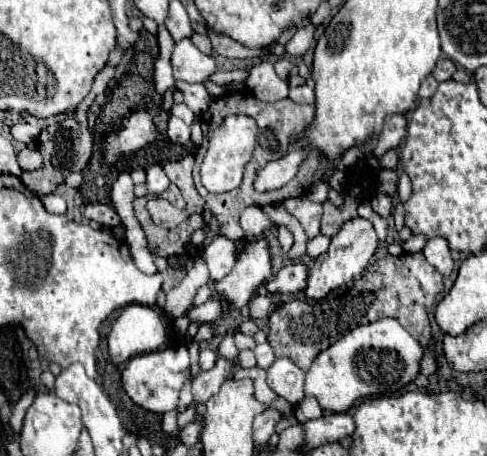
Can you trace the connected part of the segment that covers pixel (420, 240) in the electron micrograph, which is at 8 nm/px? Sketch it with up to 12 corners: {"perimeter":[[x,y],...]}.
{"perimeter":[[413,234],[403,242],[405,252],[419,252],[427,244],[423,234]]}

